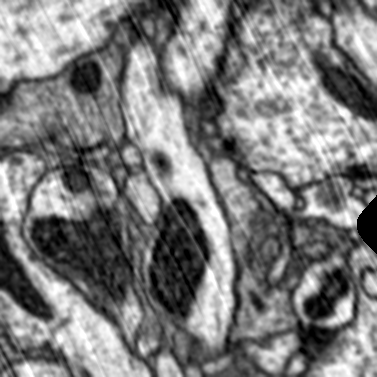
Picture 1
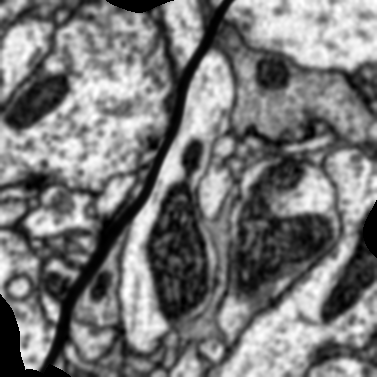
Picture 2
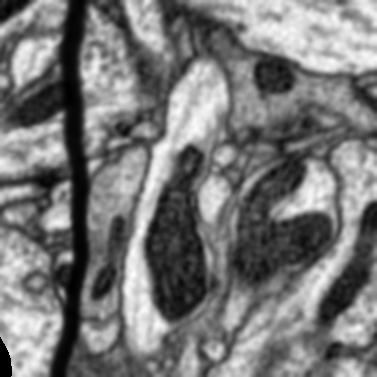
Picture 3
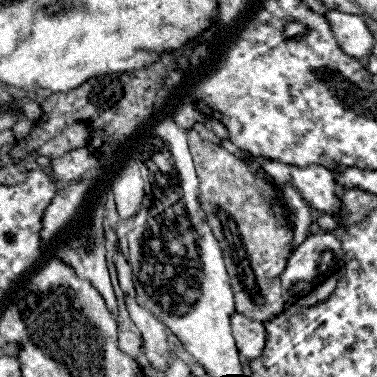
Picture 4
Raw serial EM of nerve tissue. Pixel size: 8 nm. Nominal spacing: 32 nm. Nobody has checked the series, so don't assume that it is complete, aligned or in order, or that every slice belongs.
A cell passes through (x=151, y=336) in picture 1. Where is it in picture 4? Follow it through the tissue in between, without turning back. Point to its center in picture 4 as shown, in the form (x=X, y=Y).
(x=128, y=342)

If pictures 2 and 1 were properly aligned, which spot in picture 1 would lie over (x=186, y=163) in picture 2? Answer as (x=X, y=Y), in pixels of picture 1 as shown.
(x=169, y=173)

